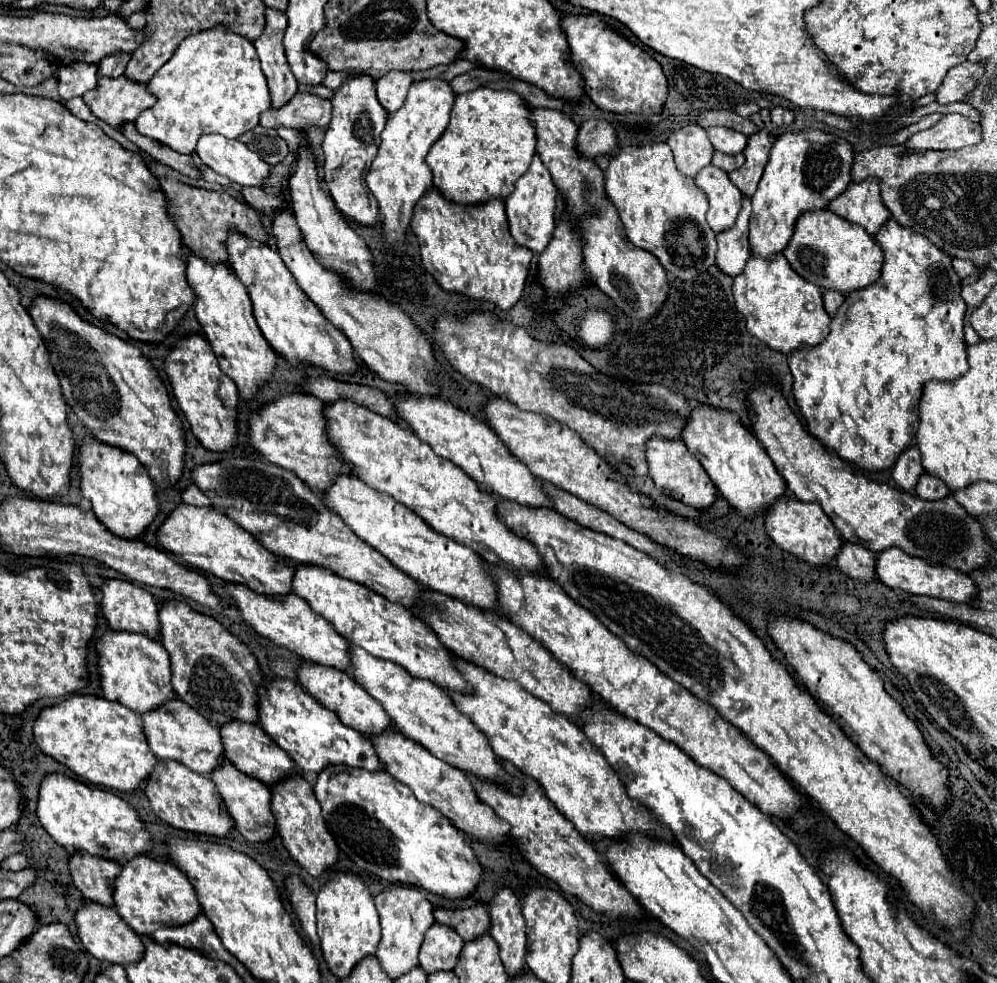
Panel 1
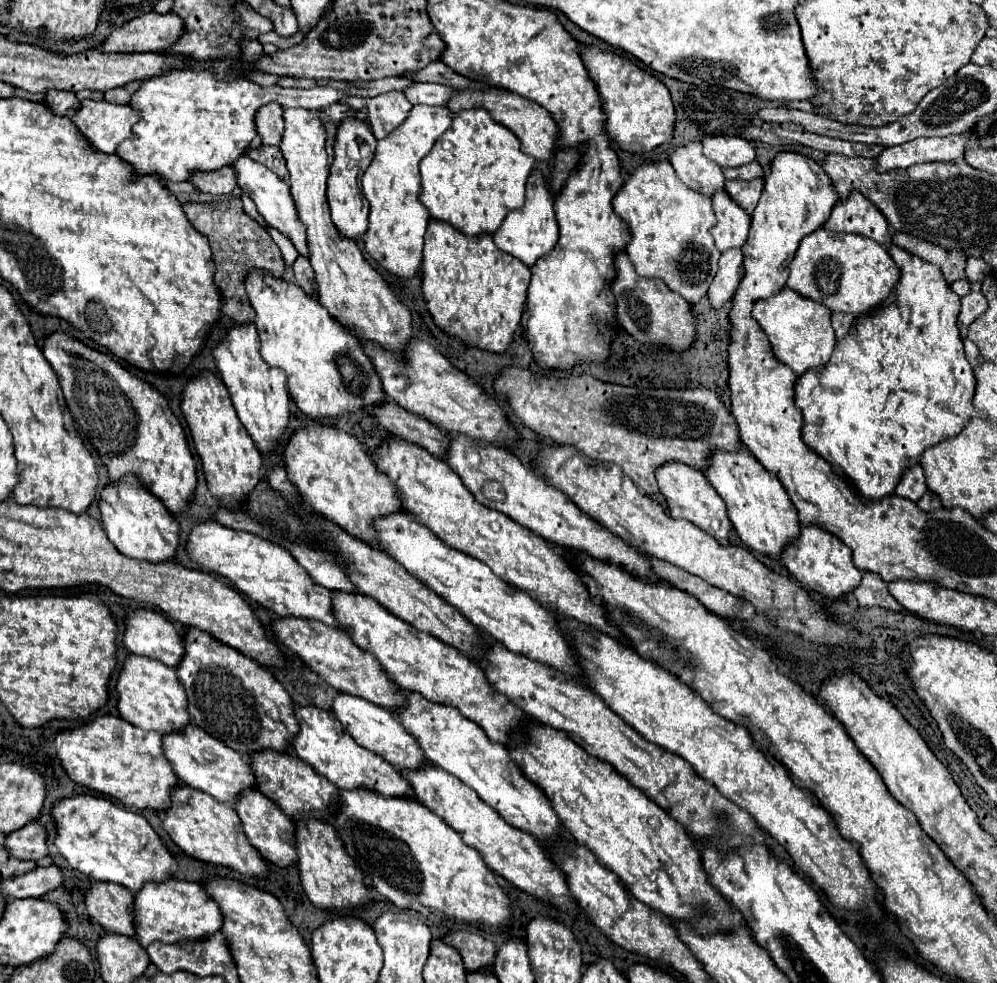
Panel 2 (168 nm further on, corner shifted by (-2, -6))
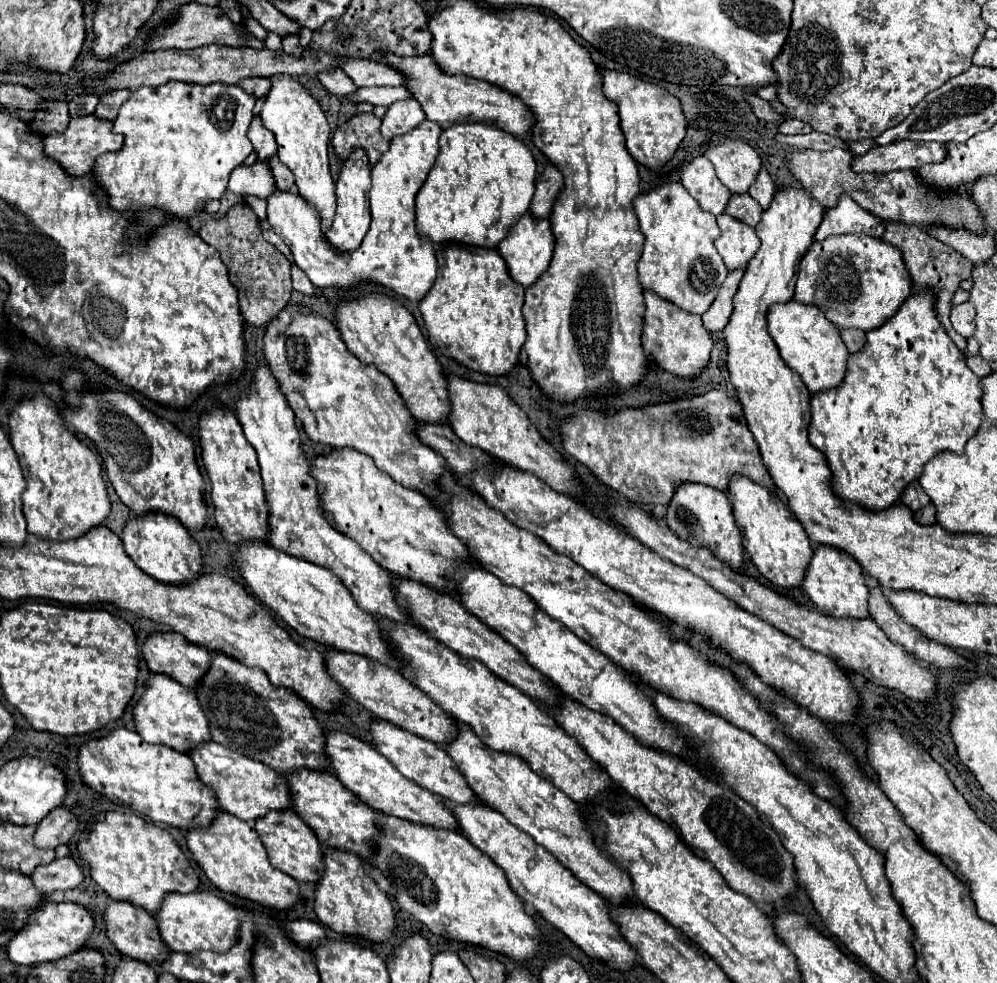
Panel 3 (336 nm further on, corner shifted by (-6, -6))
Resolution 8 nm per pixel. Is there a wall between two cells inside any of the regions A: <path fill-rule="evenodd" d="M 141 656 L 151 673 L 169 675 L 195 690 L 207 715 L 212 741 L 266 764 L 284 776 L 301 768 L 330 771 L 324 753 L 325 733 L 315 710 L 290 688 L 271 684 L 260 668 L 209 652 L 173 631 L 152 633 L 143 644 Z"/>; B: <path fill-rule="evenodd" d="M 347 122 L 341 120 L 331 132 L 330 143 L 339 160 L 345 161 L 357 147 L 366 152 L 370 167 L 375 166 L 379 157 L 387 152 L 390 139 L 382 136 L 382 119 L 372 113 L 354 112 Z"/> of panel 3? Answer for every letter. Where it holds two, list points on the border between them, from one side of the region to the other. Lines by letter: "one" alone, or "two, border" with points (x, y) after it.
A: two, border (212, 653), (209, 667), (194, 689)
B: one

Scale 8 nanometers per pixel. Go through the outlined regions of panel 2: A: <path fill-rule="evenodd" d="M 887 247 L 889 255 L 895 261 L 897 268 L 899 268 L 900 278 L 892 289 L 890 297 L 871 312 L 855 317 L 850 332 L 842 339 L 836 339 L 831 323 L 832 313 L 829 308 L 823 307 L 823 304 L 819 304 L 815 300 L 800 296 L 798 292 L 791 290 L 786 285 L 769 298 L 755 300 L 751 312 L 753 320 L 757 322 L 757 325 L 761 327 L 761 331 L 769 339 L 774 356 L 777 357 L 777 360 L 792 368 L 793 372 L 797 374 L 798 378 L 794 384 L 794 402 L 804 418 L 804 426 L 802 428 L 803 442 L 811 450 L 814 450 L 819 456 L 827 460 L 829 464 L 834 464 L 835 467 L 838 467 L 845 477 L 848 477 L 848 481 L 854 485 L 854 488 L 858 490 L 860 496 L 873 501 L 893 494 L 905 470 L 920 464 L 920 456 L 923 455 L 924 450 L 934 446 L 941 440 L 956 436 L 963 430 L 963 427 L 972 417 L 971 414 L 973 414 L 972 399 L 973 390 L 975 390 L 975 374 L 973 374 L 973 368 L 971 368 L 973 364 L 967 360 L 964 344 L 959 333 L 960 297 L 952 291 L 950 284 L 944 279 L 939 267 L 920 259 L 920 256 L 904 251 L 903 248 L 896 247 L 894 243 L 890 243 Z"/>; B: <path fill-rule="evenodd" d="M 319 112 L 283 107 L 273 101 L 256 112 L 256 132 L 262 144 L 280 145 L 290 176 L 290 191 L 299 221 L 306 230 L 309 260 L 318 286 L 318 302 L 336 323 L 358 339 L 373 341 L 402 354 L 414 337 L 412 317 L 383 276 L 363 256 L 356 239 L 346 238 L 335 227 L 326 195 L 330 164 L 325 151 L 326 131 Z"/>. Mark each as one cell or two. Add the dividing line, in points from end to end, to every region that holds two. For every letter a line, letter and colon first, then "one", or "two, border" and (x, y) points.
A: two, border (836, 339), (831, 355), (826, 362), (810, 367), (798, 377)
B: two, border (284, 107), (282, 114), (284, 128), (282, 137), (279, 140), (280, 144)

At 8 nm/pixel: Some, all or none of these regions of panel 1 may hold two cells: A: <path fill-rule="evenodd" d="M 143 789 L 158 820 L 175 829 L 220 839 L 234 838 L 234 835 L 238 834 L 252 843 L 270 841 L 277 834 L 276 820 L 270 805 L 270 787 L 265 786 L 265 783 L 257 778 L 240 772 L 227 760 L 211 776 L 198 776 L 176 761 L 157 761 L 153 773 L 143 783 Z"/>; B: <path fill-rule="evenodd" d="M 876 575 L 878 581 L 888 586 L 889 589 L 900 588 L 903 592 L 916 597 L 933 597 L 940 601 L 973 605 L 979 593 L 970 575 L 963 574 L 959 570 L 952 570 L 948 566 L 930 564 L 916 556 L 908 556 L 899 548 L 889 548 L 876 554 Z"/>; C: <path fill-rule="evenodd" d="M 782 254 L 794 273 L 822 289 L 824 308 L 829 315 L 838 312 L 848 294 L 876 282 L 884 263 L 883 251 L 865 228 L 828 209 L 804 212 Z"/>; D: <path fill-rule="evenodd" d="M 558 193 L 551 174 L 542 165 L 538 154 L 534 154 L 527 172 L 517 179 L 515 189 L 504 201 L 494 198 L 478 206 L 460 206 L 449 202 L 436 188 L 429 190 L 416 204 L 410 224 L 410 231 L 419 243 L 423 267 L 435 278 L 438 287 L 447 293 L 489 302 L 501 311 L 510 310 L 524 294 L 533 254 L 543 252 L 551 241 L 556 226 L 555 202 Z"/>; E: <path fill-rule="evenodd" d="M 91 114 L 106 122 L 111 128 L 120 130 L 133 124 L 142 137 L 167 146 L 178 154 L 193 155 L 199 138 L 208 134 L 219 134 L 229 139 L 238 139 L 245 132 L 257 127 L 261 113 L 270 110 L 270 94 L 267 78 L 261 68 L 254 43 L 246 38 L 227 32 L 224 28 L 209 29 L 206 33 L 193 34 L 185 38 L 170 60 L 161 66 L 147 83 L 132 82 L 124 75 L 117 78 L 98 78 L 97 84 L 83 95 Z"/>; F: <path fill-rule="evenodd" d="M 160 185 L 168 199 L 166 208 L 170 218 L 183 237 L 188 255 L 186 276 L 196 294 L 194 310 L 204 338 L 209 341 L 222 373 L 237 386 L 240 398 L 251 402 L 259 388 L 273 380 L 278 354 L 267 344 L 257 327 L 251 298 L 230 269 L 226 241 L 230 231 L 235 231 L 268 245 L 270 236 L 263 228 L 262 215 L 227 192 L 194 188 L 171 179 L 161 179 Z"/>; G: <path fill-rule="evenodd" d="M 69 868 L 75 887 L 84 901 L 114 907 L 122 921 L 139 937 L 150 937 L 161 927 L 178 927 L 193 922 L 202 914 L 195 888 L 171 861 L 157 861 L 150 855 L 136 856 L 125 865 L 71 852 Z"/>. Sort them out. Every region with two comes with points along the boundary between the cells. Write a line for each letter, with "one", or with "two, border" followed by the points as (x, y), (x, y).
A: two, border (211, 776), (210, 779), (218, 790), (223, 805), (232, 819), (235, 833)
B: one
C: two, border (822, 291), (834, 289), (846, 296)
D: two, border (504, 201), (504, 216), (508, 225), (508, 232), (518, 243), (534, 252)
E: two, border (146, 83), (146, 88), (156, 99), (152, 106), (145, 109), (132, 123)
F: two, border (185, 249), (190, 249), (198, 257), (206, 261), (223, 263), (229, 267)
G: two, border (122, 865), (113, 883), (112, 897), (114, 906)

